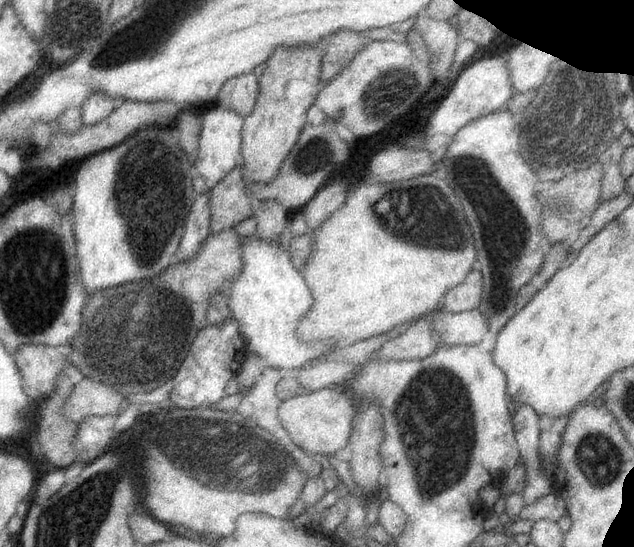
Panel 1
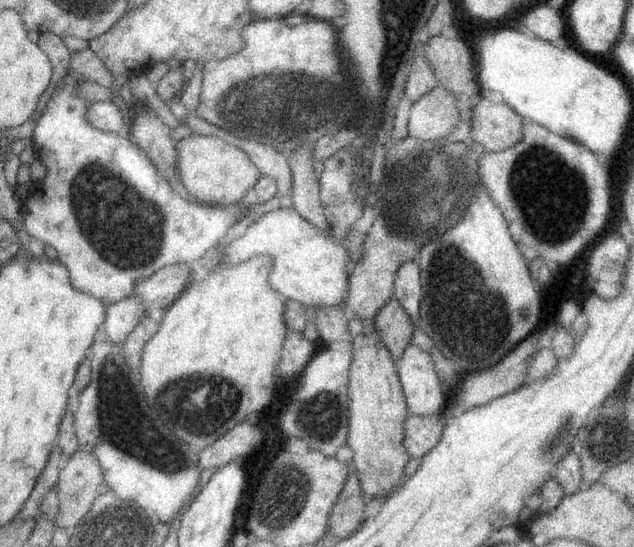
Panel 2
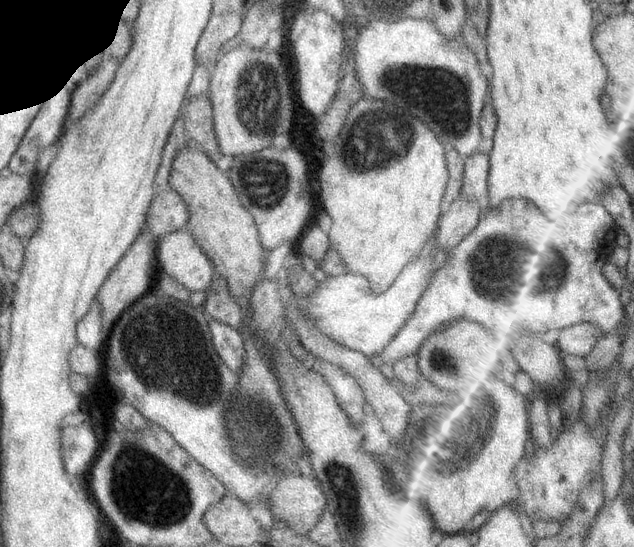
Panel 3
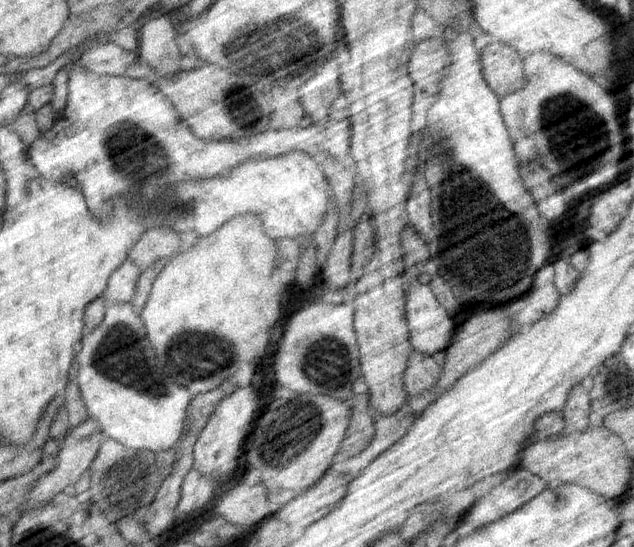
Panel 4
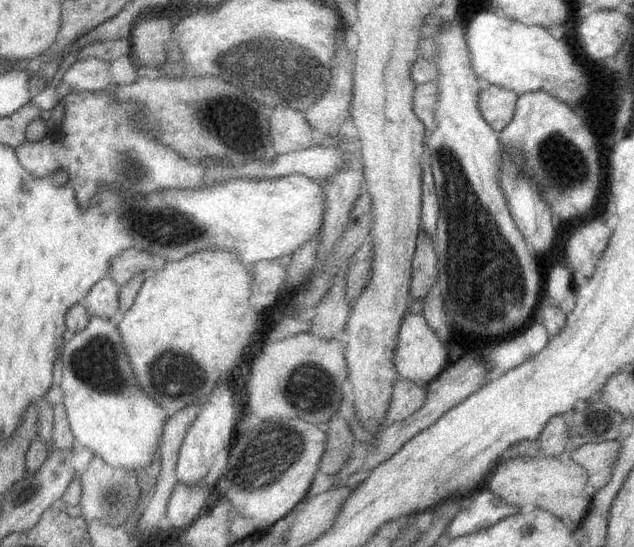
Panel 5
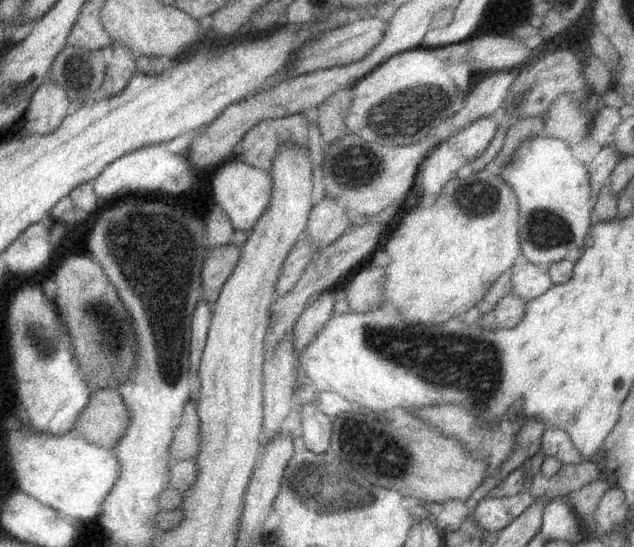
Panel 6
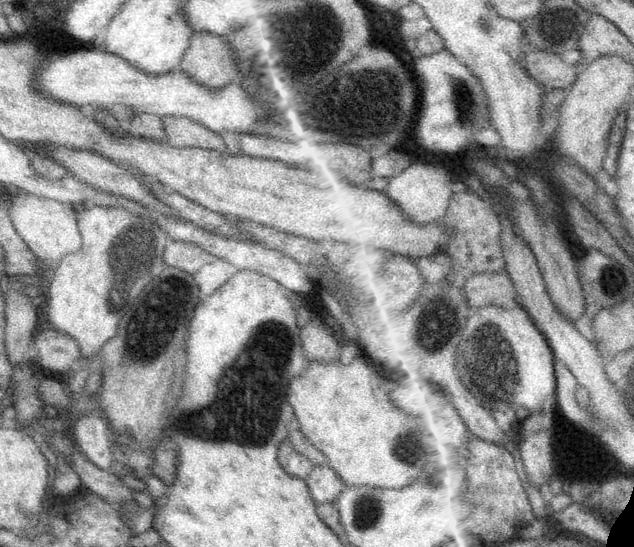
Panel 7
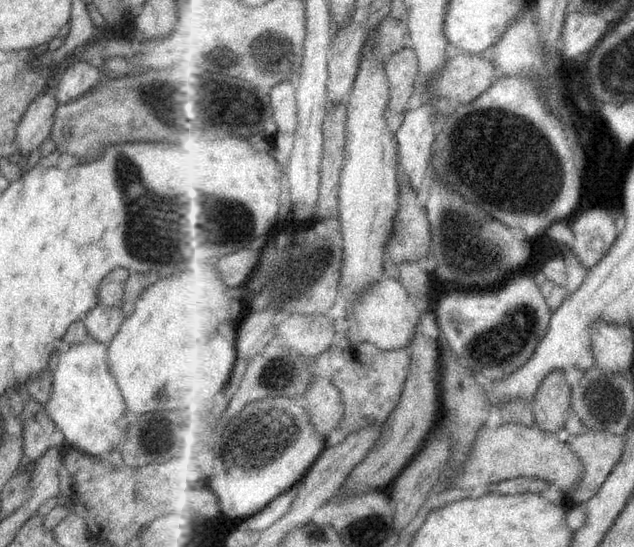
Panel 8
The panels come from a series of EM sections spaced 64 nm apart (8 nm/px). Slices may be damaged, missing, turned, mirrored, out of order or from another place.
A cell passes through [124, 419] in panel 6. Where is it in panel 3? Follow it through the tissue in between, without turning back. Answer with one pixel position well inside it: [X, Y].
[229, 521]

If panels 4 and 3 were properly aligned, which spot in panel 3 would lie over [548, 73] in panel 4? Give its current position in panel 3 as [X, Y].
[196, 538]

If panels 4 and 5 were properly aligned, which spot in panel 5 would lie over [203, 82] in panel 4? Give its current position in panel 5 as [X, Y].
[201, 97]

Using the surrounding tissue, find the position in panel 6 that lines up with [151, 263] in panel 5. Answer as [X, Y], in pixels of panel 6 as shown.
[466, 319]

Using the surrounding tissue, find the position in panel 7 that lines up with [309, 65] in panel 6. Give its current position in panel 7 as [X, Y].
[550, 268]

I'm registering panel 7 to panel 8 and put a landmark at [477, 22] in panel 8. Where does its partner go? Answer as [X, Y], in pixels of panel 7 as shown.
[147, 46]

